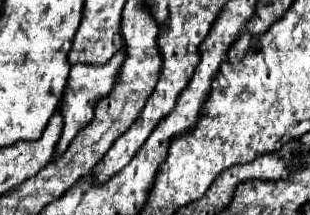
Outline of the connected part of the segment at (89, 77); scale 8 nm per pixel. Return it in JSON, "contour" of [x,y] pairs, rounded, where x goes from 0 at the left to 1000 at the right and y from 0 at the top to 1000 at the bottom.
{"contour":[[[387,228],[348,293],[335,302],[232,302],[226,321],[226,349],[219,349],[219,386],[213,386],[213,414],[206,414],[206,451],[200,451],[200,535],[206,535],[206,609],[200,609],[200,637],[181,674],[181,712],[174,730],[187,730],[194,712],[206,712],[206,693],[219,684],[219,665],[239,647],[239,628],[297,553],[297,498],[303,498],[303,470],[316,451],[335,451],[355,433],[361,395],[368,395],[368,367],[381,358],[381,321],[400,284],[400,228]]]}

